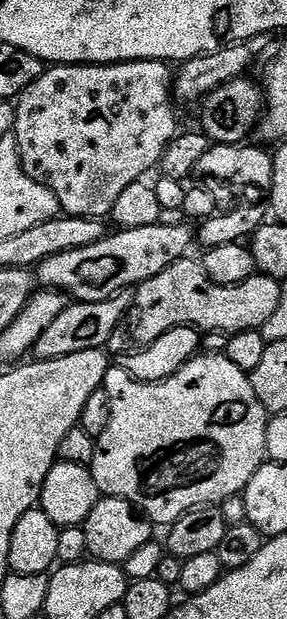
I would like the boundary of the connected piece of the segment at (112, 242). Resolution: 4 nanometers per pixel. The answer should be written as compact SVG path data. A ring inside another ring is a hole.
M171 222L168 226L116 229L93 244L85 244L69 252L57 252L57 256L49 256L40 262L37 282L40 287L49 290L62 290L75 302L100 302L112 298L114 294L124 293L128 289L126 286L137 288L145 280L157 276L157 272L165 272L169 264L188 257L190 250L187 249L191 242L193 246L196 238L194 229L190 230L179 222Z

